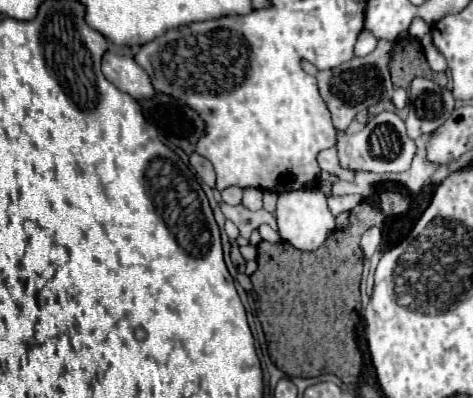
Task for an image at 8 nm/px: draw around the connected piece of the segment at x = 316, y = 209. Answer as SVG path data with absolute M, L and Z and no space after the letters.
M319 189L281 193L279 201L277 201L275 217L277 217L281 239L291 243L299 251L319 249L323 245L323 241L335 231L335 217L327 207L327 197Z

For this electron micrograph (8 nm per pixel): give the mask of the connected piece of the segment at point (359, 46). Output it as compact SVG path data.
M363 29L354 46L355 57L367 56L369 53L373 52L375 45L377 45L377 39L375 39L367 29Z

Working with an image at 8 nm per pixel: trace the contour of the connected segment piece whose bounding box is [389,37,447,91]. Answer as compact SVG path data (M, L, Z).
M399 39L393 47L393 55L391 55L391 79L393 79L393 87L403 87L405 91L409 91L411 81L415 77L427 77L433 79L435 83L439 83L441 87L447 85L447 77L445 73L433 73L427 65L423 47L417 39Z

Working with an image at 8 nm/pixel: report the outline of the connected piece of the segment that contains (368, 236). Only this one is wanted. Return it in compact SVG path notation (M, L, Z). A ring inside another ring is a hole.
M371 227L369 231L365 231L365 235L361 237L361 249L365 253L365 259L369 259L381 245L381 227Z

